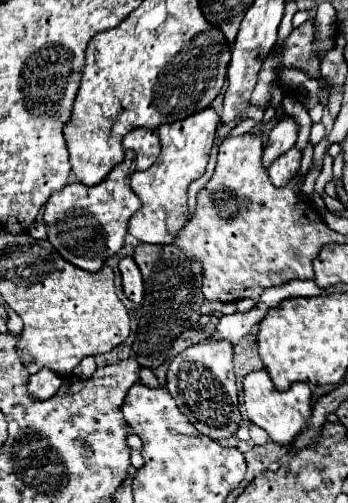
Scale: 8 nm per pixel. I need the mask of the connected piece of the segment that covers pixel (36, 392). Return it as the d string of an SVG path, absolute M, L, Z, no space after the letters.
M41 369L39 373L31 375L29 383L27 383L29 395L39 401L53 397L59 387L61 387L61 377L57 373L53 373L51 369Z

